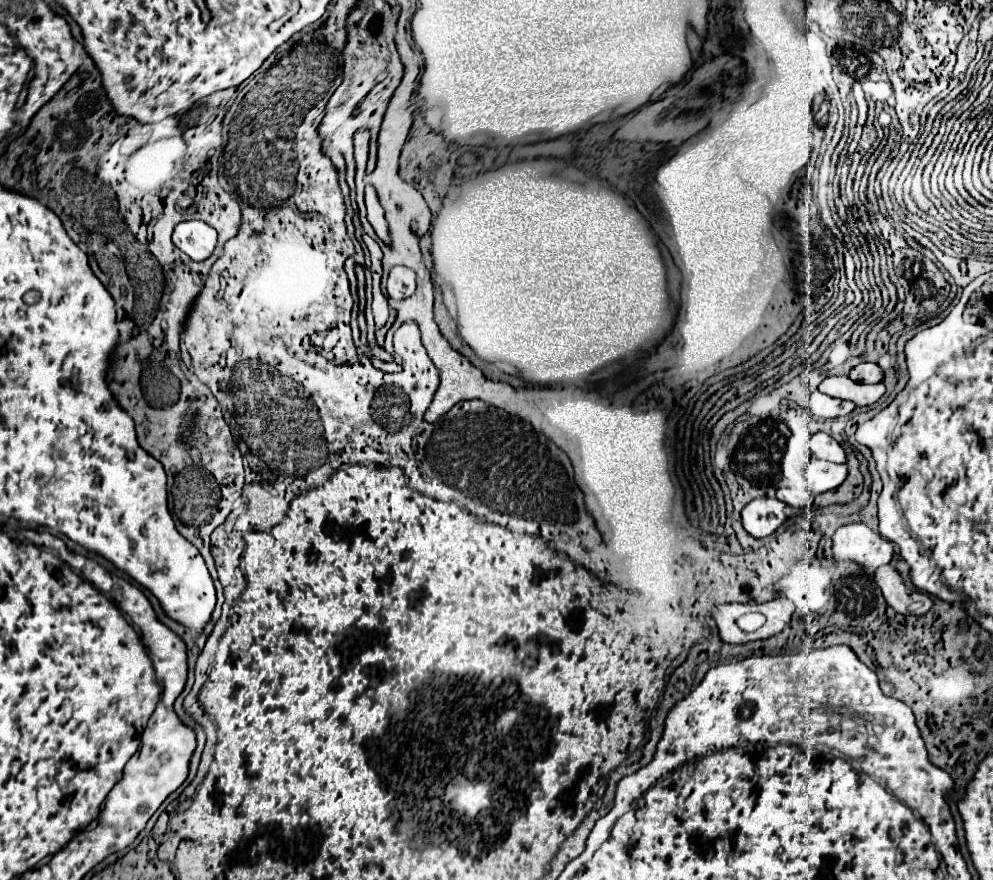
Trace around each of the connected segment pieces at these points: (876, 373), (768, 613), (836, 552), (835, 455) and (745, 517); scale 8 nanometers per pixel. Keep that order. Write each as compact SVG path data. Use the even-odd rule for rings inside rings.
M860 363L860 365L852 367L850 379L858 381L858 383L878 383L878 381L882 381L882 371L876 363Z
M778 597L766 603L744 603L744 605L742 603L722 603L722 605L714 605L712 619L718 625L720 639L724 643L748 643L748 641L766 639L766 637L780 633L788 625L794 609L796 605L786 597Z
M864 523L844 525L832 537L832 557L836 561L854 561L864 569L874 571L888 565L892 553L894 545Z
M826 433L812 435L810 449L812 449L812 455L816 459L826 459L826 461L832 461L832 463L844 463L846 461L844 449Z
M760 497L748 503L742 509L742 527L752 535L752 537L768 537L774 533L786 519L784 515L786 503L770 497Z

